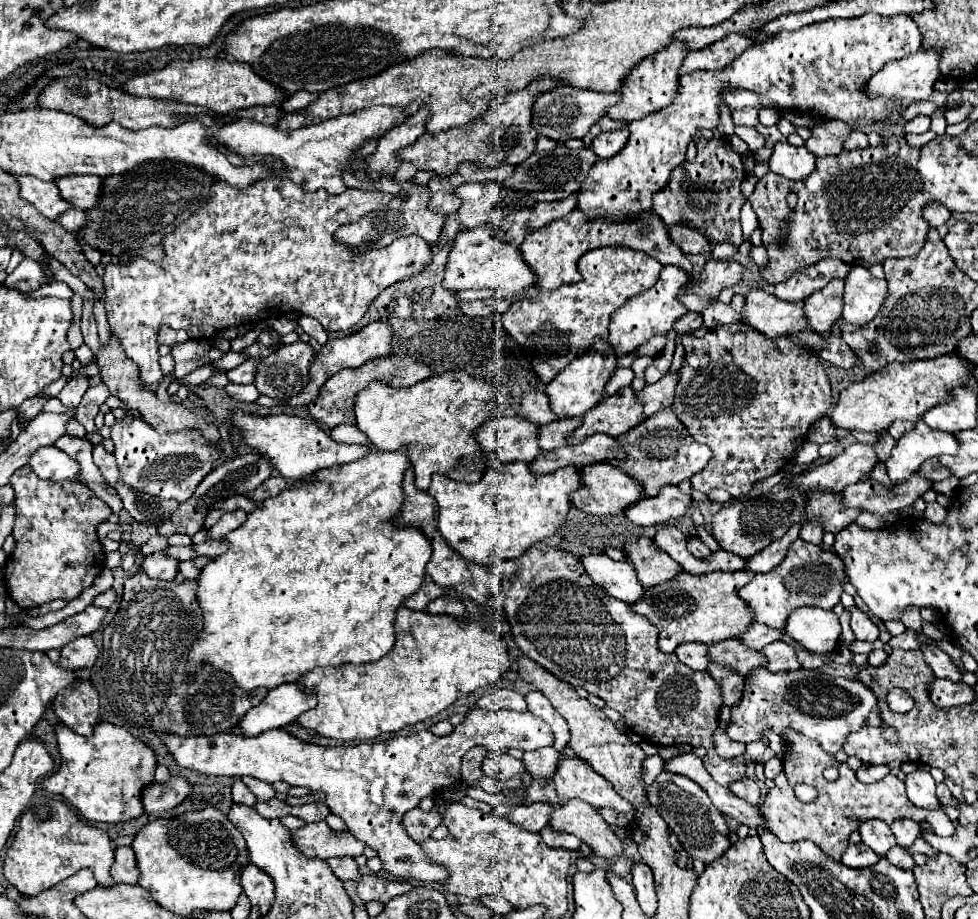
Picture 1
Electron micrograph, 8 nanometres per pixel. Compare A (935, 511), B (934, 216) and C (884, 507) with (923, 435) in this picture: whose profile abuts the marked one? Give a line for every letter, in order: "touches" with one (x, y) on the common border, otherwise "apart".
A: apart
B: apart
C: touches (905, 479)

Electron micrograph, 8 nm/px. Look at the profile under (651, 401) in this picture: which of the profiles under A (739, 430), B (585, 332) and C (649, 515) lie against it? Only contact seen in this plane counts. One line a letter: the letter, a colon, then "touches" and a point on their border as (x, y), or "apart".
A: touches (675, 388)
B: apart
C: apart

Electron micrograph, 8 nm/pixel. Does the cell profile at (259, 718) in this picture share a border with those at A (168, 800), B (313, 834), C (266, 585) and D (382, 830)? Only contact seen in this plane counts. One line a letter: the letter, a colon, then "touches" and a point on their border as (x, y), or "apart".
A: apart
B: apart
C: touches (284, 684)
D: touches (259, 733)

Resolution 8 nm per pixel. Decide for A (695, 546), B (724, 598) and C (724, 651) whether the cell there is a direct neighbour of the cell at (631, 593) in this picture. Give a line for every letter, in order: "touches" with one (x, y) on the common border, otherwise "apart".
A: apart
B: touches (641, 597)
C: apart

